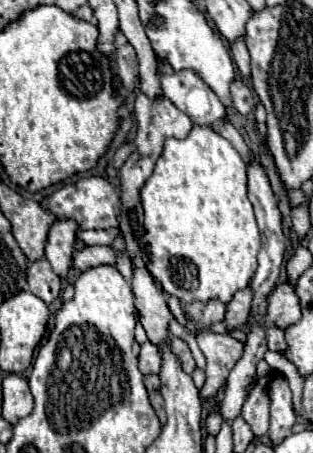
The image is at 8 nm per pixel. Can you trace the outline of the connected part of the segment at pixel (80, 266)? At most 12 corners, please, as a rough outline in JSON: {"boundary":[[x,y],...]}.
{"boundary":[[83,247],[73,253],[71,267],[85,271],[115,265],[113,247]]}

